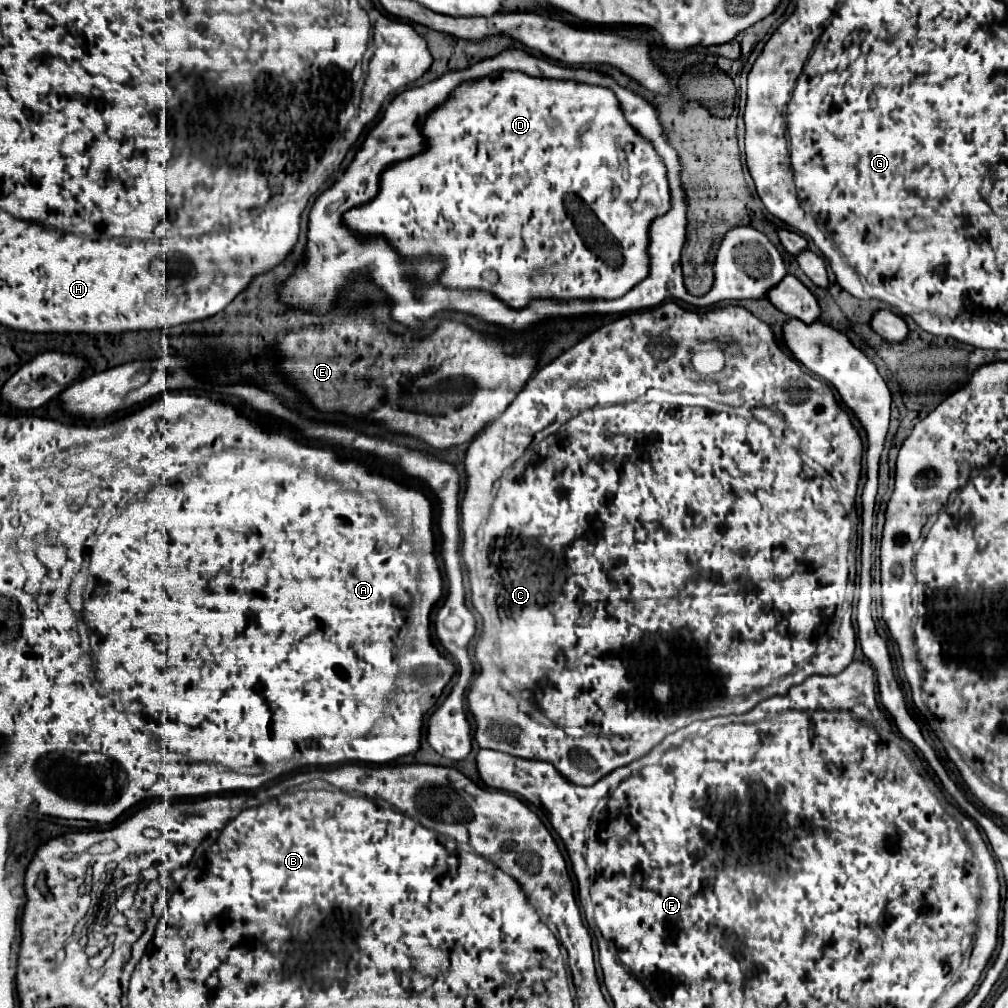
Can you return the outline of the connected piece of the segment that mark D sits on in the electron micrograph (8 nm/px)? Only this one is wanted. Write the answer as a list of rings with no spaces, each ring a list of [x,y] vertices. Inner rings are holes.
[[[505,71],[495,73],[491,77],[473,81],[469,85],[459,87],[447,103],[437,107],[429,113],[427,123],[423,125],[423,135],[427,137],[427,151],[415,155],[413,159],[399,161],[391,165],[381,175],[379,195],[363,205],[355,207],[345,213],[345,223],[357,231],[359,235],[383,235],[405,259],[413,259],[419,255],[437,255],[445,261],[445,271],[441,273],[441,283],[447,287],[457,289],[483,289],[497,295],[509,307],[521,309],[535,297],[559,297],[559,299],[573,299],[573,297],[601,297],[601,299],[615,299],[625,295],[633,285],[649,273],[649,257],[647,257],[647,231],[655,217],[667,213],[669,209],[669,187],[667,187],[667,169],[661,163],[655,149],[649,145],[647,139],[637,135],[629,123],[625,121],[615,95],[605,87],[595,85],[581,85],[573,81],[557,81],[557,79],[537,79],[523,75],[519,71]],[[655,183],[661,203],[653,205],[647,203],[645,207],[637,209],[635,201],[643,187]]]

